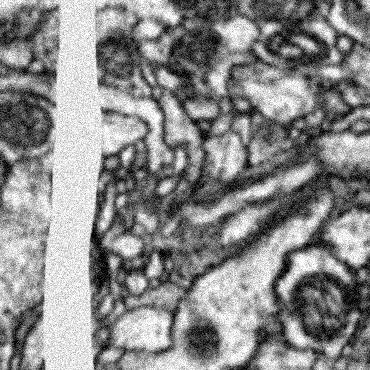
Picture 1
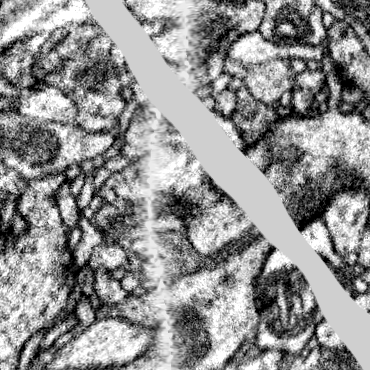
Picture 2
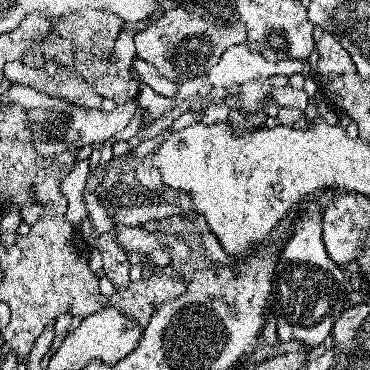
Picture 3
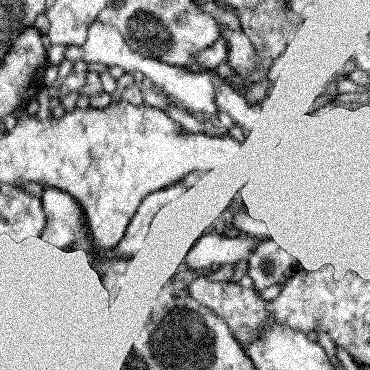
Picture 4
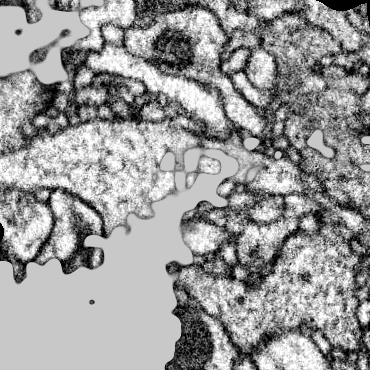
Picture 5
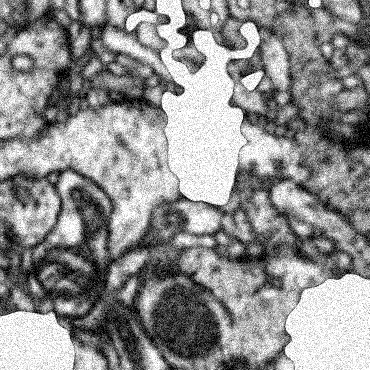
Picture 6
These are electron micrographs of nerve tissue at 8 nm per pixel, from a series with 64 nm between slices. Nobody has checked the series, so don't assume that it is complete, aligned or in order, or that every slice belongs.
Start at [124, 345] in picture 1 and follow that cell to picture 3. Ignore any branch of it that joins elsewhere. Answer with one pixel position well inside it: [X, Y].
[109, 337]

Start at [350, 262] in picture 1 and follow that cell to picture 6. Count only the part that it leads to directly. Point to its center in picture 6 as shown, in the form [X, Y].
[25, 208]

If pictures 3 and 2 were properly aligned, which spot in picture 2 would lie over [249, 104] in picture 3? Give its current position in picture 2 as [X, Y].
[262, 87]

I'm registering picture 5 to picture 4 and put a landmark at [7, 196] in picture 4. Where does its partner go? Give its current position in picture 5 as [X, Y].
[12, 200]

